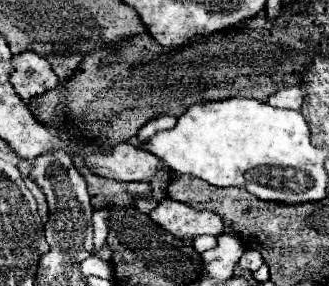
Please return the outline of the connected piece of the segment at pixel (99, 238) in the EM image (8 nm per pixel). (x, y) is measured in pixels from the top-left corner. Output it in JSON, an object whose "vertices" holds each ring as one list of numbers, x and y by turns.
{"vertices":[[99,209,93,213,93,227,95,227,95,249,93,249,93,253,95,253,97,247,101,247,105,243,105,237,109,233,109,211,107,209]]}

